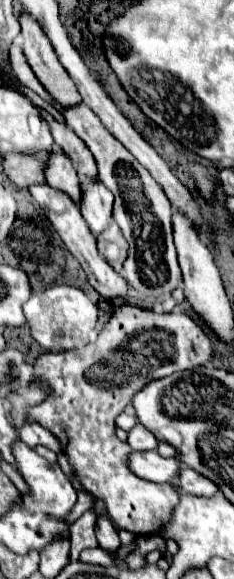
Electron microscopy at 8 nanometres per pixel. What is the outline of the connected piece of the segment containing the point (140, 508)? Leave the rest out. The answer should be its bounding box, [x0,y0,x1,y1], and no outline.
[29,305,215,537]

